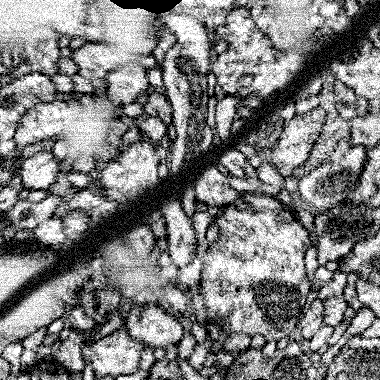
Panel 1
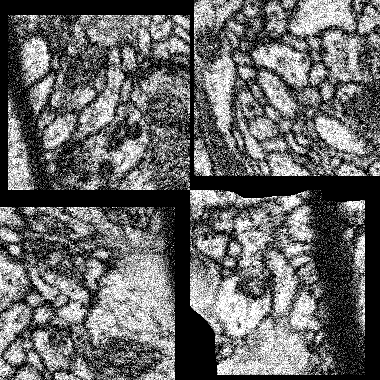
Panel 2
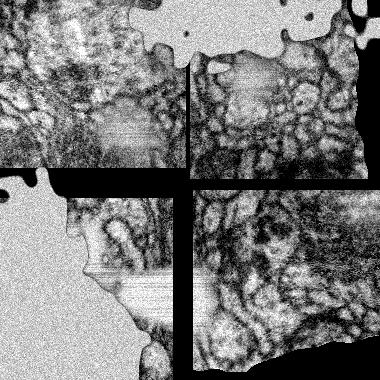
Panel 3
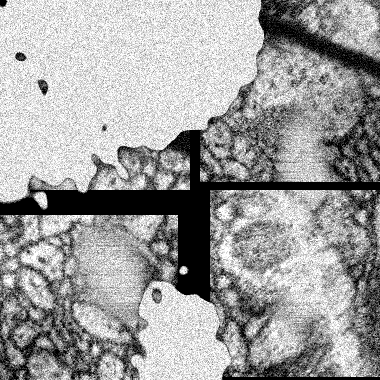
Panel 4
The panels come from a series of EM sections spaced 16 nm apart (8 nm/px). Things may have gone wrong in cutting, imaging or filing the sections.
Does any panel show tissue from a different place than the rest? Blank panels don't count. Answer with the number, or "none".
none

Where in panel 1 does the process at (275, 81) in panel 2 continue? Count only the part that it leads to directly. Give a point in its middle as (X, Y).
(129, 81)

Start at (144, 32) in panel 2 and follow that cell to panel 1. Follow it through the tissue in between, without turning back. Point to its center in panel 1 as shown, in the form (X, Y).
(47, 233)

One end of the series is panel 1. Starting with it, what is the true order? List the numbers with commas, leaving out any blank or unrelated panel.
1, 4, 3, 2

